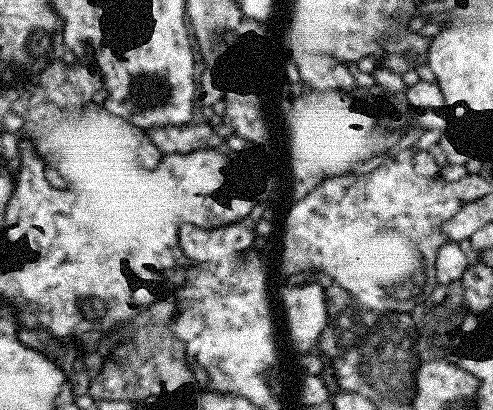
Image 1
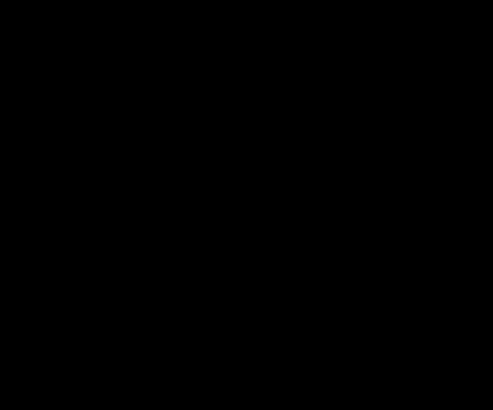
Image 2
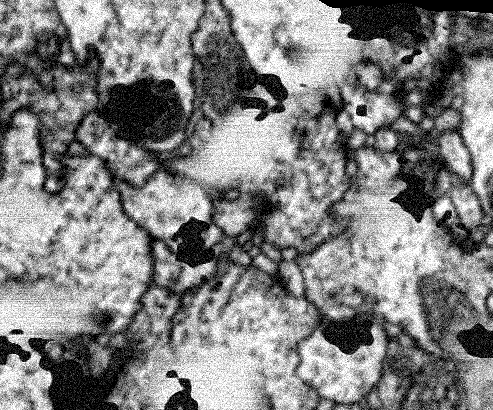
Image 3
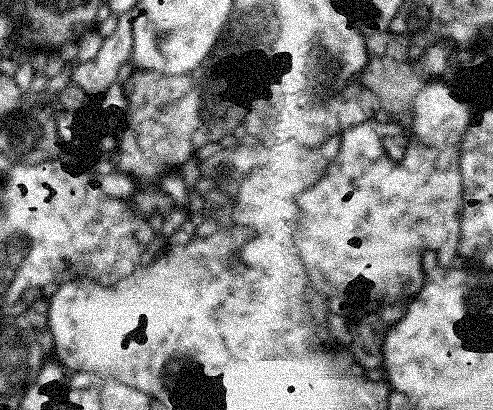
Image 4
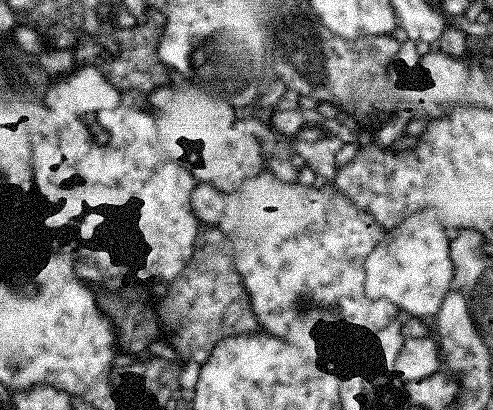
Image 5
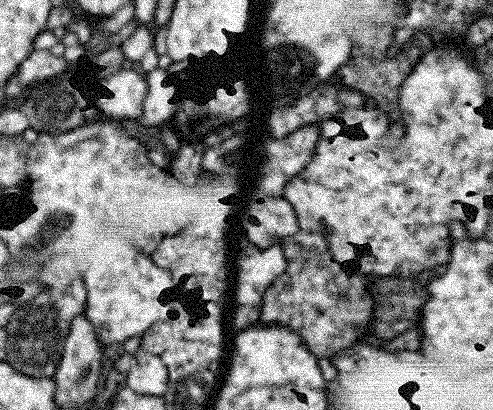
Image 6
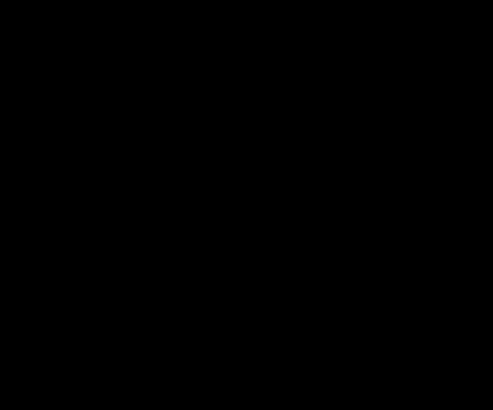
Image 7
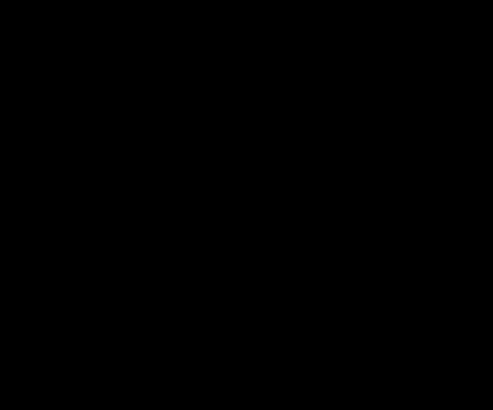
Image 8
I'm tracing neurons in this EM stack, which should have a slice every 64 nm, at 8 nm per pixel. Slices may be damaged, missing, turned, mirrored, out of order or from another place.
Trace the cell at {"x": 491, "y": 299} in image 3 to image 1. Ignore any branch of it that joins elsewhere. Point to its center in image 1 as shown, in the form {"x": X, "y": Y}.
{"x": 472, "y": 217}

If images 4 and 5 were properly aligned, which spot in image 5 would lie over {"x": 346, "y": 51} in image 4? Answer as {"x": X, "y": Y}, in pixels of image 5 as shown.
{"x": 181, "y": 46}

